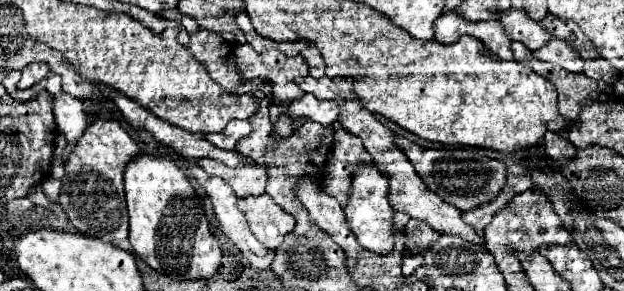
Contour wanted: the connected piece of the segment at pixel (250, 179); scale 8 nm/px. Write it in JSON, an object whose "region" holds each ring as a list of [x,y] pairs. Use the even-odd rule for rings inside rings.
{"region":[[[206,158],[204,160],[198,160],[198,164],[208,174],[215,174],[223,178],[238,198],[243,198],[248,195],[258,196],[262,192],[265,192],[268,176],[264,170],[254,170],[254,168],[249,166],[240,169],[231,168],[222,162],[206,160]]]}

